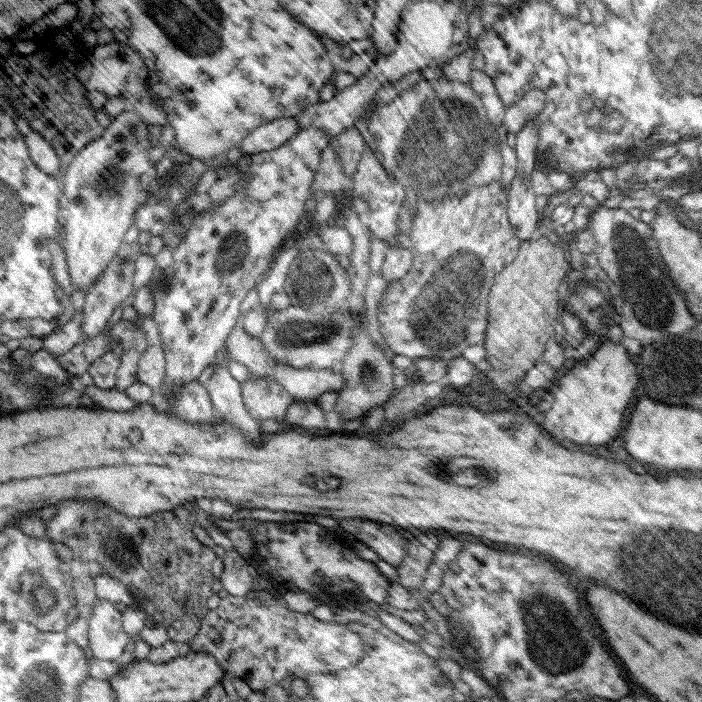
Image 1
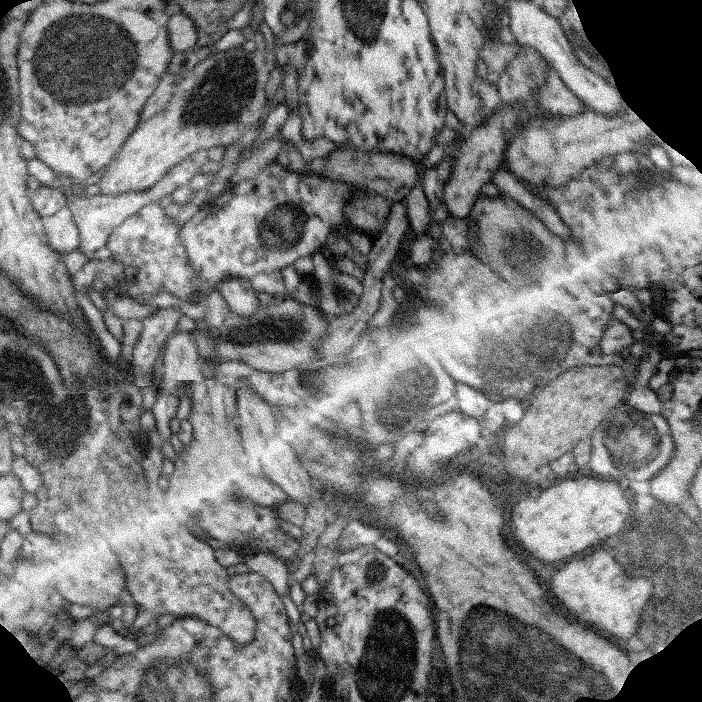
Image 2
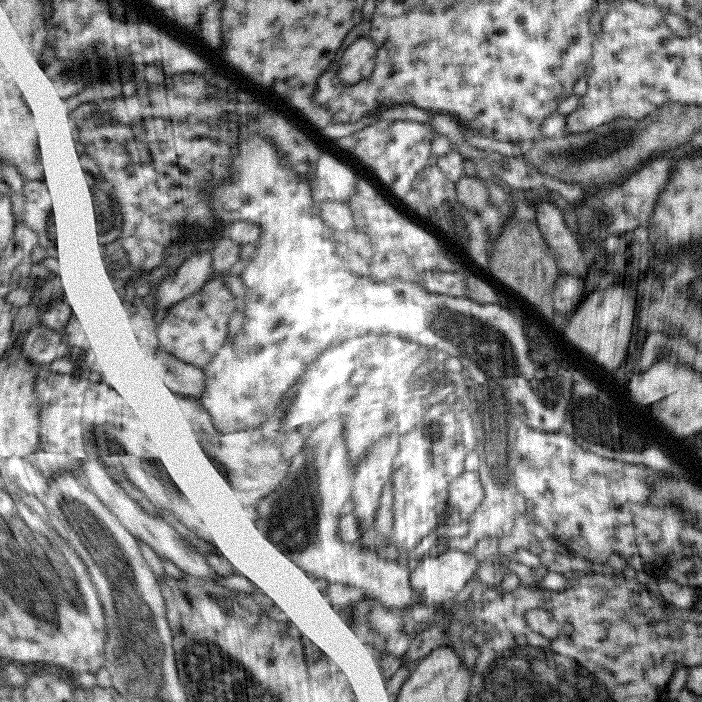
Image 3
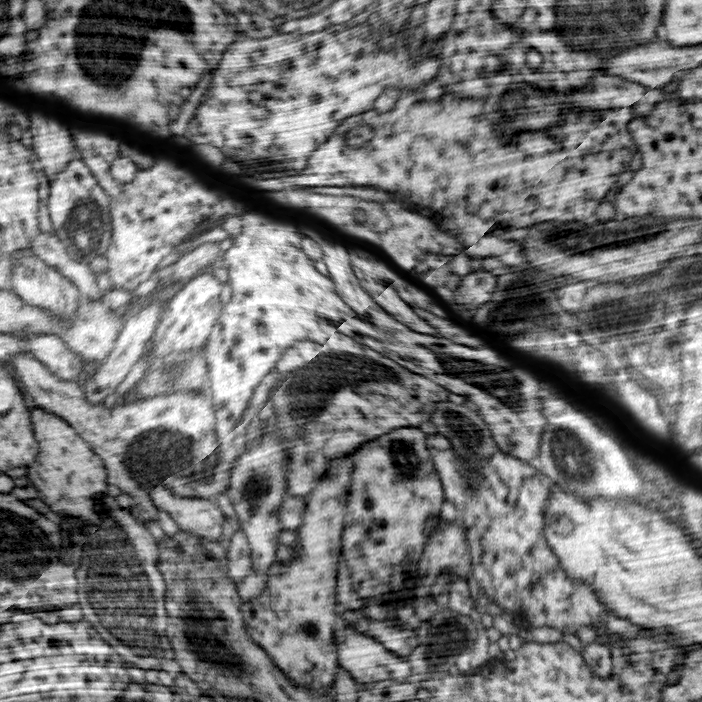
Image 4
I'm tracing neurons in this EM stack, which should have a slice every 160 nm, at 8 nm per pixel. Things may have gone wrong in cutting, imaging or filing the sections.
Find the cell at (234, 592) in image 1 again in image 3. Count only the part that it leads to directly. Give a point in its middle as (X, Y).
(466, 493)

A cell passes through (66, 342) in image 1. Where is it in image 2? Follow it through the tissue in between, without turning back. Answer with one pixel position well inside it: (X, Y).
(61, 233)

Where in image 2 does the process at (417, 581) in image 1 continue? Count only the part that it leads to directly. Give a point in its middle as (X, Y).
(356, 534)

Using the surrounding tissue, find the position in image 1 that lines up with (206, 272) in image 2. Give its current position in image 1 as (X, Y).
(188, 340)

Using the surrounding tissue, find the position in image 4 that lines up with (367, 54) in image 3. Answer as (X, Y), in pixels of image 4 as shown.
(375, 122)

